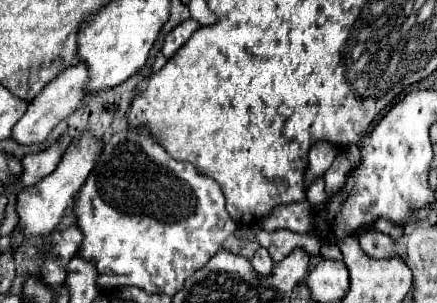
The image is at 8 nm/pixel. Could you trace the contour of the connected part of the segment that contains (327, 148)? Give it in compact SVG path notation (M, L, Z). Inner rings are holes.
M317 143L309 153L309 167L305 173L305 187L309 187L315 179L323 177L325 171L331 167L333 159L337 155L337 147L329 143Z

